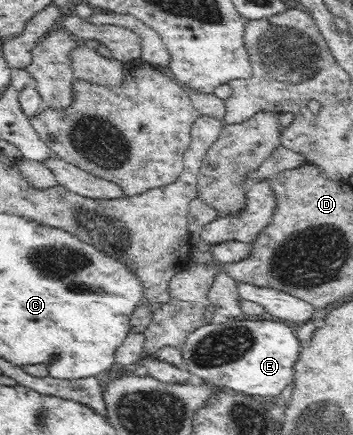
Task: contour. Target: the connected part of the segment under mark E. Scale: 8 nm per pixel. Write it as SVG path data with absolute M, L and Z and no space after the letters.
M229 318L226 323L201 325L193 333L189 333L185 345L180 347L183 358L185 358L184 367L187 371L198 375L212 386L241 392L249 396L260 398L261 400L272 399L283 393L285 387L293 385L295 363L297 357L302 353L304 345L295 329L287 326L282 320L263 320L261 318L246 318L236 321Z

